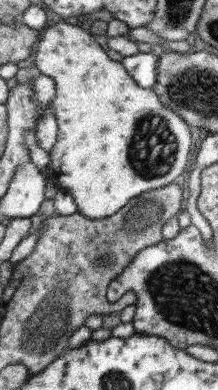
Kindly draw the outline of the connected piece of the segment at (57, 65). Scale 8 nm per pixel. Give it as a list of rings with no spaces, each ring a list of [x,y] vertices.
[[[59,23],[46,29],[39,41],[35,63],[43,75],[57,82],[57,96],[52,101],[60,126],[57,145],[47,165],[50,179],[75,198],[81,213],[93,219],[111,217],[141,194],[164,188],[175,182],[189,166],[193,136],[188,122],[165,105],[153,88],[141,87],[122,62],[113,61],[104,43],[97,43],[91,31]]]

